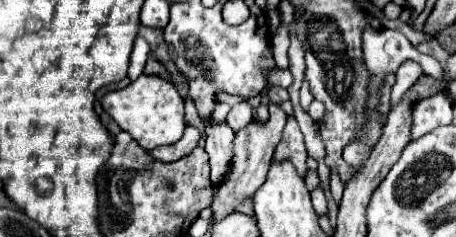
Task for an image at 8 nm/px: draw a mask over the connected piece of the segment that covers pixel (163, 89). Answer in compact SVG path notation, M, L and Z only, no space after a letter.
M141 75L137 81L129 83L121 91L111 91L101 99L103 109L109 113L109 117L133 139L139 143L141 149L153 151L163 145L177 143L181 139L183 129L185 129L185 119L183 119L183 99L179 97L177 89L155 75Z

